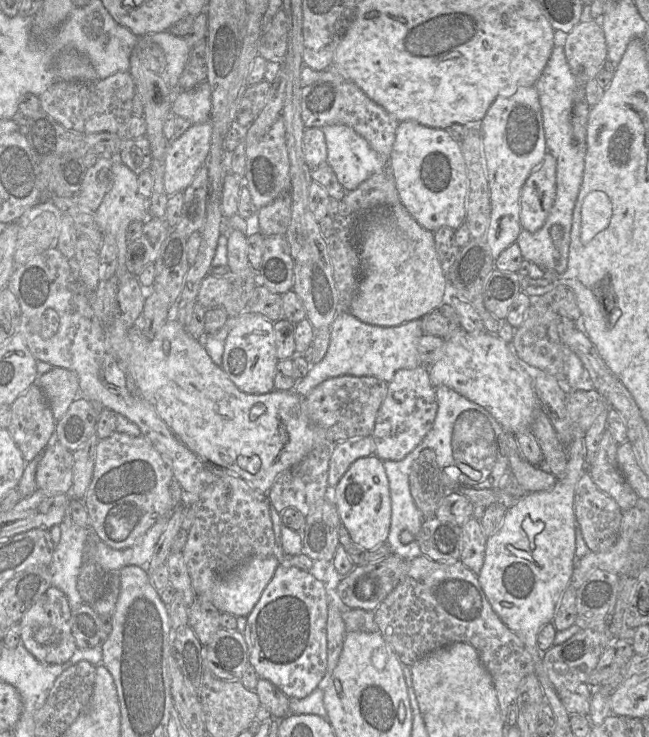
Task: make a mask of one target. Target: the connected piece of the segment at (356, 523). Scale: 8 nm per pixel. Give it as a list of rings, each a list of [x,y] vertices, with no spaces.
[[[376,455],[355,460],[327,498],[335,503],[340,520],[351,539],[366,550],[385,543],[391,523],[391,497],[383,461]]]

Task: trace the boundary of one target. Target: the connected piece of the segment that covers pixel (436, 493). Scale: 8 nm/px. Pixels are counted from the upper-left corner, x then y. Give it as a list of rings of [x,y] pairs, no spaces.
[[[427,448],[414,460],[409,474],[410,493],[424,518],[435,516],[435,512],[446,496],[440,479],[440,468],[436,454]]]

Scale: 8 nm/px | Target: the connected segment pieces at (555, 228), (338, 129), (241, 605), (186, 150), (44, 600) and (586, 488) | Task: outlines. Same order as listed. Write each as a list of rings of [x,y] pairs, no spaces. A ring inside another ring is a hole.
[[[554,46],[535,88],[542,110],[547,151],[556,159],[556,195],[544,225],[533,233],[522,229],[516,243],[524,260],[538,265],[544,273],[555,270],[558,275],[562,275],[568,264],[573,210],[582,183],[586,151],[585,146],[577,146],[573,137],[571,117],[579,96],[579,81],[568,65],[562,46]]]
[[[337,124],[321,129],[326,139],[327,163],[346,191],[356,189],[388,165],[387,158],[374,151],[353,128]]]
[[[274,555],[251,557],[216,582],[212,588],[211,603],[221,613],[247,617],[278,566]]]
[[[210,121],[192,124],[180,137],[169,140],[165,154],[164,188],[168,196],[183,192],[205,163],[210,150]]]
[[[50,586],[29,608],[19,624],[22,644],[42,663],[63,664],[72,657],[77,649],[71,631],[71,608],[68,599],[60,589],[54,586]]]
[[[584,472],[576,484],[574,513],[591,552],[604,552],[615,545],[620,535],[623,511],[596,486],[588,472]]]

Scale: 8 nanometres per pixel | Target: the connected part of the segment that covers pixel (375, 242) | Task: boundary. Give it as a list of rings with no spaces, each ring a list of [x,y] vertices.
[[[402,203],[377,208],[359,224],[355,241],[361,258],[357,294],[349,312],[377,326],[397,326],[423,316],[442,304],[446,276],[435,248],[434,233],[423,228]]]

